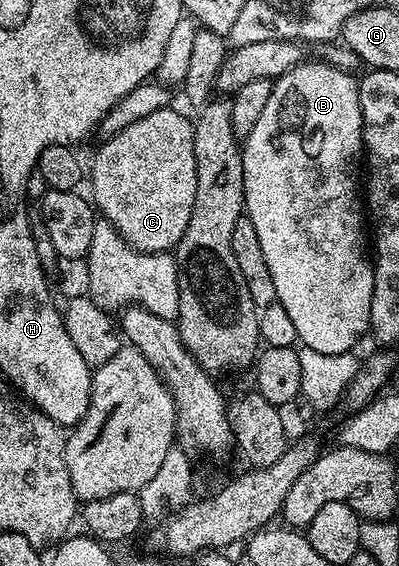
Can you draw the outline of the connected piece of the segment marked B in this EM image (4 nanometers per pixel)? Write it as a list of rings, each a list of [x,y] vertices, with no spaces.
[[[303,62],[289,68],[271,83],[268,102],[264,102],[264,110],[260,110],[256,126],[252,126],[241,145],[246,191],[244,212],[252,226],[256,226],[268,270],[272,270],[277,303],[288,310],[303,345],[332,355],[351,351],[354,336],[369,329],[374,270],[371,261],[364,258],[364,249],[354,248],[354,244],[350,244],[350,248],[294,248],[294,216],[302,220],[302,212],[314,212],[314,216],[318,216],[318,212],[338,212],[338,208],[346,208],[346,204],[350,204],[350,200],[330,200],[330,204],[326,204],[326,176],[330,176],[326,168],[338,168],[338,164],[326,164],[326,148],[338,148],[338,140],[342,140],[342,148],[346,148],[346,152],[330,152],[330,156],[350,156],[350,152],[361,153],[364,148],[358,80],[350,76],[353,75],[349,71],[329,62]]]

